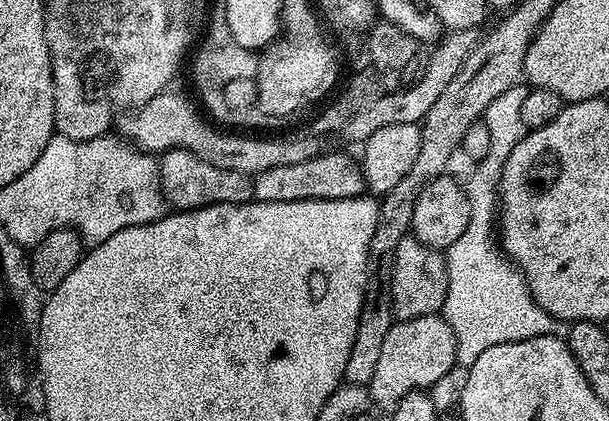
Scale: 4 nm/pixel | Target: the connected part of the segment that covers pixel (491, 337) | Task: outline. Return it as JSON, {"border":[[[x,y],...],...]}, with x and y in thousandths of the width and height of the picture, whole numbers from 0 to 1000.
{"border":[[[859,197],[836,207],[836,216],[823,216],[823,226],[816,226],[816,235],[810,235],[810,245],[803,245],[803,254],[793,266],[790,285],[803,302],[803,368],[796,368],[796,378],[775,394],[773,416],[768,430],[762,432],[765,473],[772,485],[770,532],[759,549],[755,565],[731,596],[734,682],[724,748],[744,781],[749,860],[765,874],[772,874],[791,836],[821,822],[823,815],[859,812],[862,805],[885,800],[928,805],[936,781],[933,765],[903,751],[882,722],[859,648],[819,594],[813,565],[823,406],[829,397],[829,378],[836,378],[836,359],[842,359],[842,349],[856,340],[862,314],[856,292],[856,242],[862,238],[865,214],[867,204]]]}

